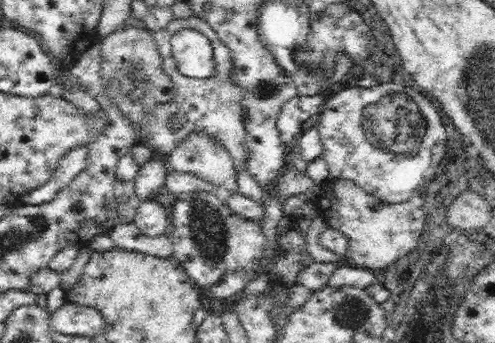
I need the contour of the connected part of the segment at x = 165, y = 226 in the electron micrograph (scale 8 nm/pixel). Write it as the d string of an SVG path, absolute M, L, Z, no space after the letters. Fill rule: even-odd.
M155 198L140 202L135 223L143 234L152 237L167 235L171 229L166 205Z

